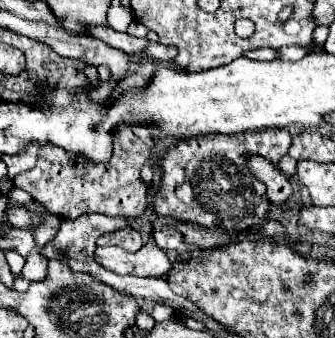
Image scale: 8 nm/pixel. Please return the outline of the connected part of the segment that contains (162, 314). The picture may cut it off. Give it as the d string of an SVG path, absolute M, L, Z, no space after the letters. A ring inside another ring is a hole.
M156 303L154 305L154 311L152 311L152 317L154 317L154 321L166 321L166 319L174 319L174 315L176 315L176 311L172 309L172 307L164 307L164 305L160 305L160 303Z

